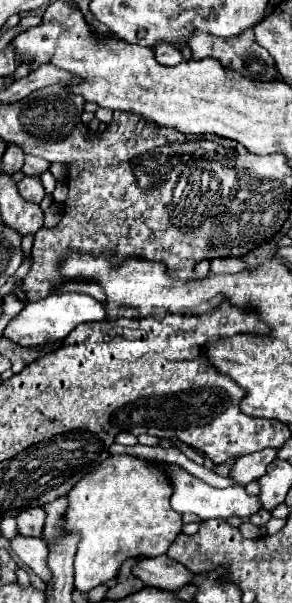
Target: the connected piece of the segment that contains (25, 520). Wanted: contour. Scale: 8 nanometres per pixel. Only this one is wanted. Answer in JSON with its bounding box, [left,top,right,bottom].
[17,506,45,538]

